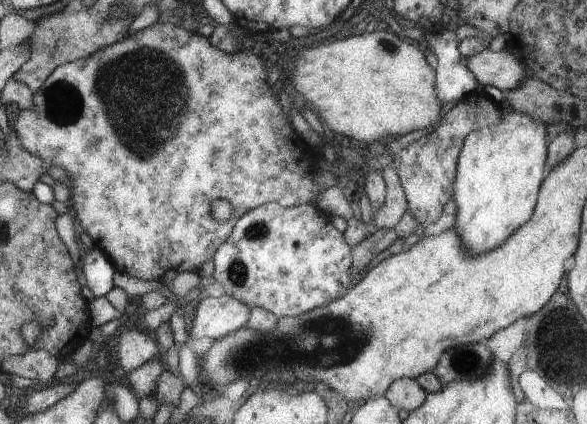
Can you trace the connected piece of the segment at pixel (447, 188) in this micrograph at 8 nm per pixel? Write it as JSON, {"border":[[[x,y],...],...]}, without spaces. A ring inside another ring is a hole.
{"border":[[[483,91],[464,95],[450,111],[441,118],[441,123],[431,133],[407,145],[394,156],[392,164],[400,179],[407,202],[407,211],[415,217],[415,223],[423,227],[435,222],[441,215],[443,205],[452,197],[452,183],[456,177],[455,161],[465,137],[480,127],[487,127],[501,117],[501,108],[496,101],[485,97]]]}

